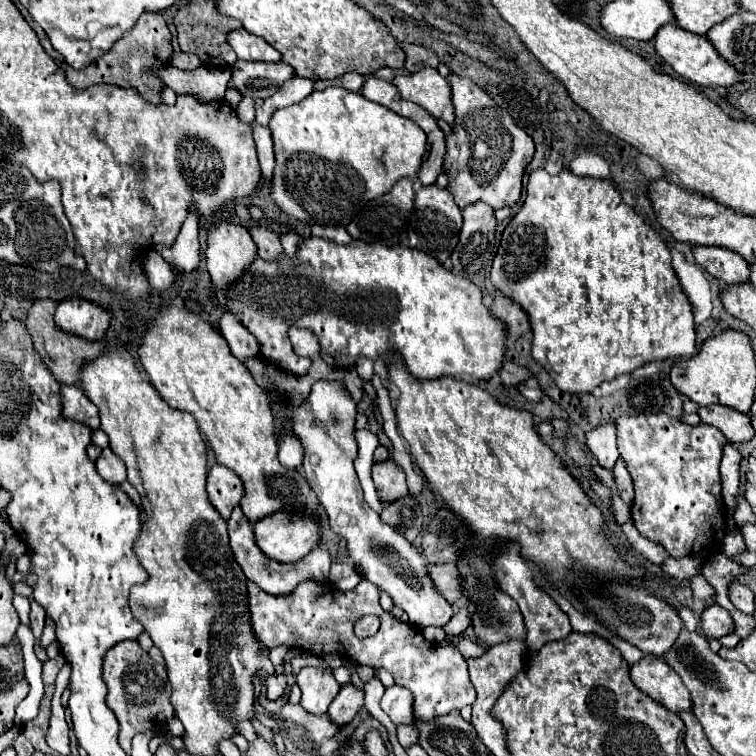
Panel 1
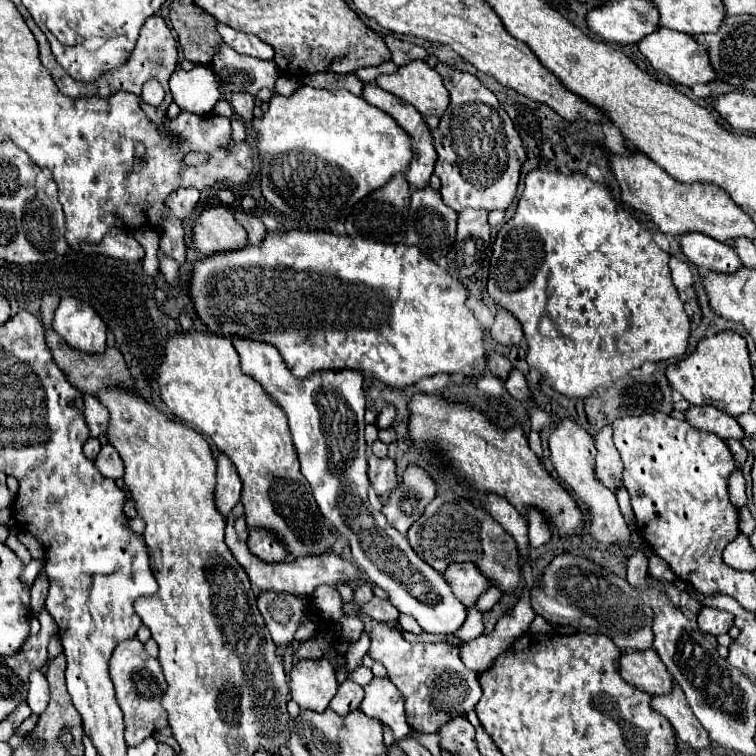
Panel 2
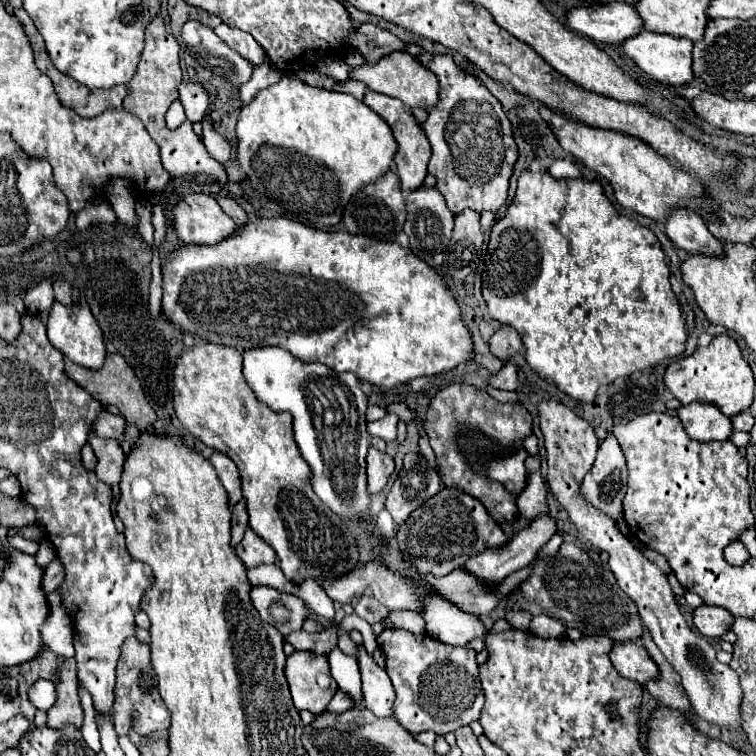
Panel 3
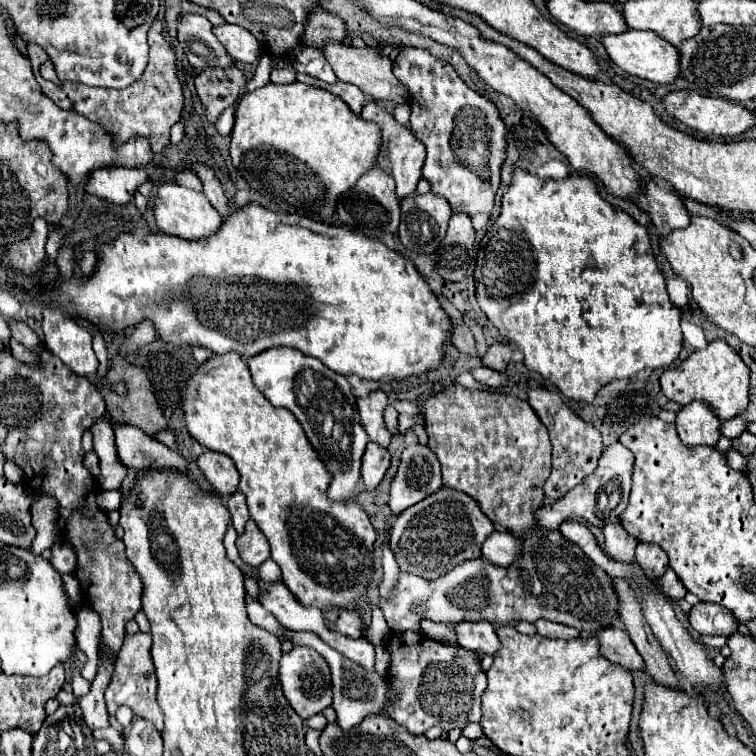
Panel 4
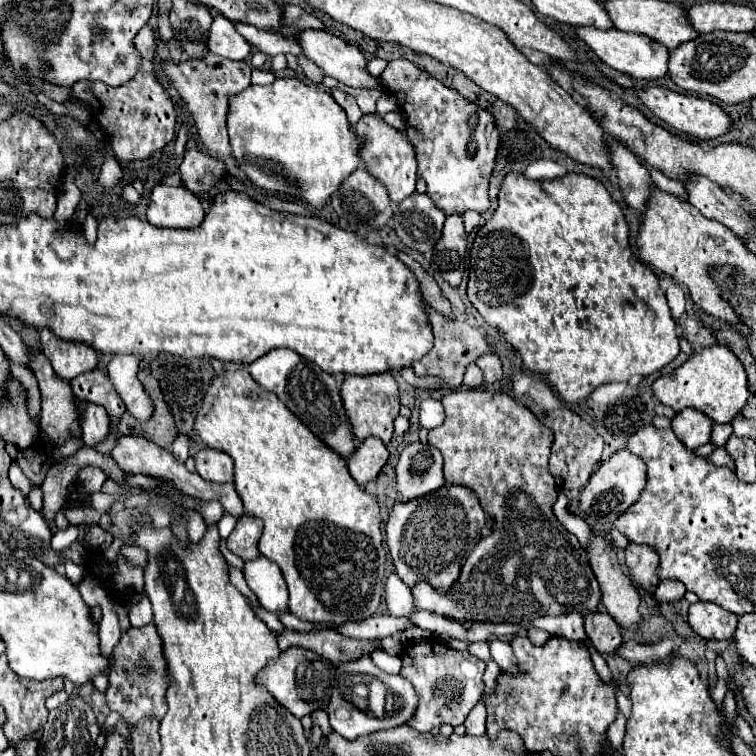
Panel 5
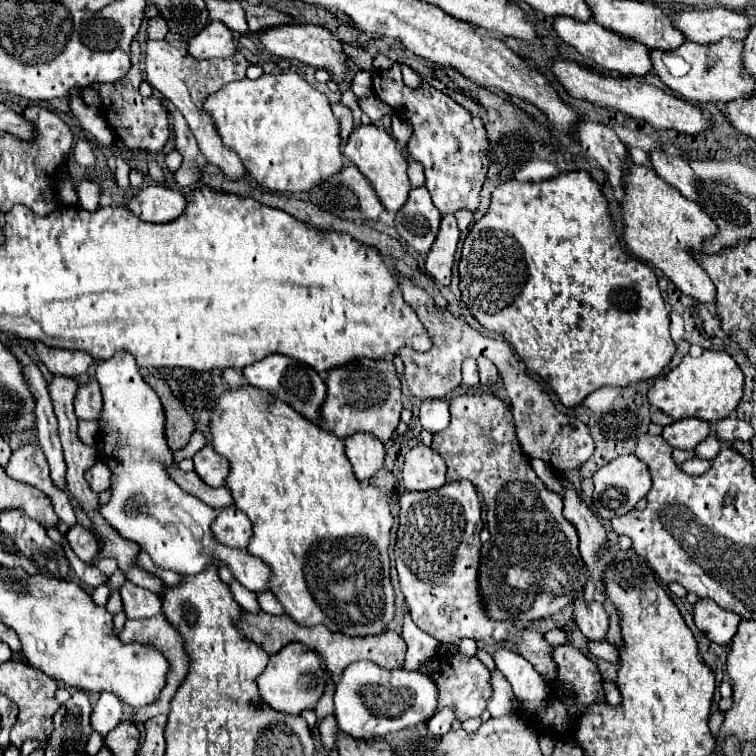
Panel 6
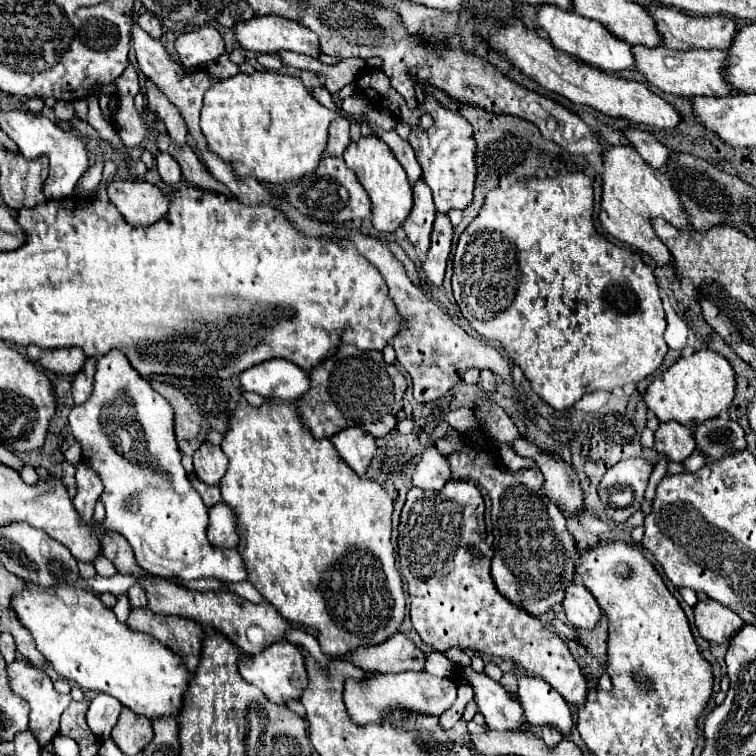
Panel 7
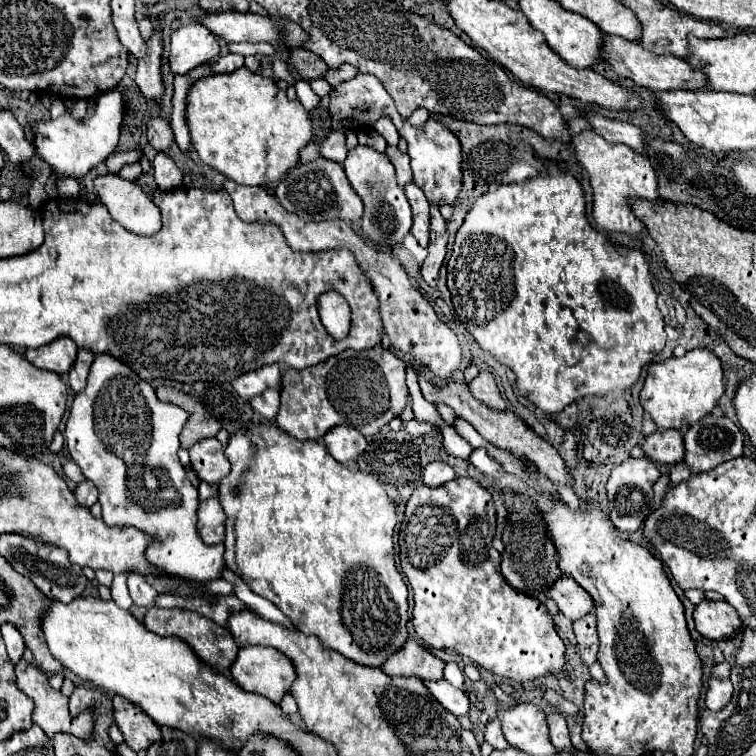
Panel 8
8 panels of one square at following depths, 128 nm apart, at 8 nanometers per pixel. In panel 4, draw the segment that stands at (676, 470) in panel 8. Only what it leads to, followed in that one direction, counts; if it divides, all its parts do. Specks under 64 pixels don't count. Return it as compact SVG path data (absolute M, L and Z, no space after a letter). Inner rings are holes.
M736 416L736 418L732 418L732 420L726 420L726 422L722 422L722 434L724 436L728 436L728 438L738 438L744 430L746 430L746 422L744 422L744 418L742 416Z

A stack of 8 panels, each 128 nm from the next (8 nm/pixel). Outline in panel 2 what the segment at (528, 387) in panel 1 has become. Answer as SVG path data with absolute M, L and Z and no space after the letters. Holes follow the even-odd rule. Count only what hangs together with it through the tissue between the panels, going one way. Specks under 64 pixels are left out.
M512 370L508 380L506 380L506 390L512 398L516 400L526 400L530 398L530 388L528 388L528 382L524 378L524 374L520 370Z

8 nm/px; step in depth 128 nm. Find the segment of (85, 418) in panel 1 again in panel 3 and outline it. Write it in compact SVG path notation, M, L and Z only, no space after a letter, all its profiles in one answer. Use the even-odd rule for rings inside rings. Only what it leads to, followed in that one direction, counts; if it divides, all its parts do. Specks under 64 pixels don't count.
M102 410L96 420L92 422L92 430L96 438L114 438L120 440L122 432L124 432L126 420L122 416L114 416L108 410Z

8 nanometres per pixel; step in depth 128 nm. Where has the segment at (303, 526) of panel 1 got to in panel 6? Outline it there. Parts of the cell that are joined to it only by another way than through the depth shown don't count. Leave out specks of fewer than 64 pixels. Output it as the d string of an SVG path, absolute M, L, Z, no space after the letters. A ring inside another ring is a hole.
M228 506L218 512L212 524L212 532L220 544L246 550L250 536L254 534L254 526L250 524L250 518L244 512L234 506Z

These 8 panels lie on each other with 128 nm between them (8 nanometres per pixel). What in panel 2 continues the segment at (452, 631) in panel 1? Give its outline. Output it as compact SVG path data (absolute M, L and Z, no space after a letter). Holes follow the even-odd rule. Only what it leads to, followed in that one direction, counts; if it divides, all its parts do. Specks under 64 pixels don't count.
M488 588L488 590L476 600L474 608L480 610L480 612L488 612L488 610L500 600L500 596L502 596L502 592L500 592L498 588Z

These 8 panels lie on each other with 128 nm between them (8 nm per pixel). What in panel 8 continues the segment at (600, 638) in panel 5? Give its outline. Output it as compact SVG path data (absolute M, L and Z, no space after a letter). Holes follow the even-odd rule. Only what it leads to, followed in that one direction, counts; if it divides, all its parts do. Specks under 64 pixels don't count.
M564 576L558 582L554 582L550 588L550 596L560 608L560 612L572 622L590 614L590 610L594 608L592 596L570 576Z

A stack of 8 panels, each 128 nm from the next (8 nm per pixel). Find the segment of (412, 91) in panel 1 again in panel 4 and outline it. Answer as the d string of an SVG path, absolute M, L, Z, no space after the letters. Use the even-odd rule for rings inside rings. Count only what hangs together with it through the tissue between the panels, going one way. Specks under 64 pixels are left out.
M328 42L322 52L324 52L326 60L330 62L330 66L334 68L338 80L358 86L368 98L390 102L390 104L406 104L410 100L410 94L406 92L406 84L402 84L394 76L394 60L388 56L382 56L380 50L376 50L376 48L358 50L358 48L346 46L346 44Z

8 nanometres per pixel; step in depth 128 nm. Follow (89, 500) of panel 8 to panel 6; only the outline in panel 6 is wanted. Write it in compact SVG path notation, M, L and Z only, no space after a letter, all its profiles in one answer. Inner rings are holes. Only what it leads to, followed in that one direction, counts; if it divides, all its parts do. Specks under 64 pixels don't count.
M98 460L92 468L86 470L86 482L94 492L102 492L110 488L110 468L106 468L106 464ZM76 524L68 530L66 540L70 544L70 548L74 550L74 554L82 560L82 562L90 562L92 556L98 552L98 544L92 532L88 532L84 526Z

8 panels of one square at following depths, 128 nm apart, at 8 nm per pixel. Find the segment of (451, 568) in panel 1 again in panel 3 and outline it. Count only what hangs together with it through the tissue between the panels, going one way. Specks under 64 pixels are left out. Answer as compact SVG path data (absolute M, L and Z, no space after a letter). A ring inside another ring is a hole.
M538 516L528 528L520 530L518 534L514 534L514 538L504 546L504 548L494 548L494 550L486 550L478 556L472 556L462 568L466 568L472 576L478 576L478 580L482 580L486 586L494 586L498 582L502 582L508 574L528 566L534 558L536 558L536 552L542 544L546 544L556 532L556 522L550 518L550 516Z

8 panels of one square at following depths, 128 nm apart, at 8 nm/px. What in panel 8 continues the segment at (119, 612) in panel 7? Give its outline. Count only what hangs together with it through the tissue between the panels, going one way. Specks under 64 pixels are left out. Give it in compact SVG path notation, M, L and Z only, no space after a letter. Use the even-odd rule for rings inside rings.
M102 354L96 356L90 368L84 392L76 394L72 402L64 436L72 460L80 466L82 474L92 480L100 490L98 500L102 504L102 520L112 528L134 526L142 532L148 532L152 536L152 542L146 548L144 556L152 566L164 570L170 576L180 576L194 582L208 582L222 578L222 572L226 568L224 544L208 546L198 536L198 490L186 478L186 470L178 458L178 436L186 420L188 414L182 408L160 402L154 388L144 382L134 370L118 362L118 358ZM124 572L124 574L116 574L114 576L114 582L112 582L112 600L120 606L120 608L124 608L124 610L130 610L130 606L132 606L132 600L130 600L130 594L128 594L128 588L126 588L126 576L128 576L130 572Z

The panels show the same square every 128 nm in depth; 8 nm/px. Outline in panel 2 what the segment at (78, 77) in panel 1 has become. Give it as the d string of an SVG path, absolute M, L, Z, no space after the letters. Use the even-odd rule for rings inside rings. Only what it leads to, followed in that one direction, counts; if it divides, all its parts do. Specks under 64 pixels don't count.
M26 14L24 20L26 20L28 28L32 30L32 34L34 34L36 40L38 40L38 46L40 46L40 60L42 60L44 66L50 70L50 74L52 74L52 78L54 78L54 82L58 84L58 88L60 88L62 94L66 94L66 96L70 96L70 98L78 98L78 96L102 96L102 98L106 98L106 96L110 96L110 94L114 94L114 92L126 90L126 92L132 92L132 94L140 96L142 84L144 84L146 80L150 80L150 78L154 78L154 80L158 80L158 82L162 84L162 88L166 90L166 98L164 98L164 102L162 102L160 106L150 106L150 104L146 104L146 102L142 102L140 106L142 106L142 110L146 112L146 116L148 116L152 122L162 124L162 118L166 116L166 108L168 108L168 104L172 102L172 94L170 94L170 88L168 88L168 78L170 78L170 74L176 70L178 44L176 44L176 40L174 40L170 28L166 26L166 22L164 22L164 18L162 18L160 14L154 14L154 16L150 16L150 18L144 22L144 26L142 26L142 30L140 30L140 38L138 38L138 42L136 42L136 46L134 46L130 58L126 60L126 64L122 64L122 68L116 68L114 72L104 72L98 80L94 80L94 82L90 82L90 84L82 84L82 82L74 80L72 76L66 76L64 68L56 64L54 54L50 52L50 44L48 44L48 40L46 40L44 32L36 26L36 22L32 20L30 14Z

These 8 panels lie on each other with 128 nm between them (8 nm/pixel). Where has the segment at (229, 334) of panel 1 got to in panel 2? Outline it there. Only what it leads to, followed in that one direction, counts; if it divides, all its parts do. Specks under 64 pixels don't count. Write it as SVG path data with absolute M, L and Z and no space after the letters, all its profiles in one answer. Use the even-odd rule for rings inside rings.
M232 336L232 344L240 356L242 370L258 380L262 388L278 400L288 416L288 426L298 452L302 474L324 518L350 542L352 562L374 584L380 586L392 606L416 622L430 634L450 634L458 630L466 618L466 608L456 600L448 582L440 572L430 568L410 548L406 536L388 524L368 502L368 464L364 440L364 376L356 370L314 372L304 380L290 374L278 350L266 342Z

